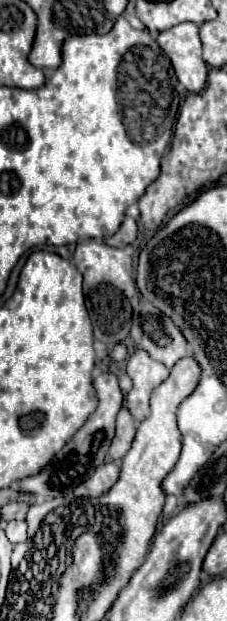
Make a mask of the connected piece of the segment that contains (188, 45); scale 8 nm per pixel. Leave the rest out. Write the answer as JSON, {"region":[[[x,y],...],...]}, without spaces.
{"region":[[[194,22],[178,24],[170,30],[160,32],[156,42],[170,58],[180,84],[188,92],[200,92],[206,84],[208,64],[202,60],[198,26]]]}

